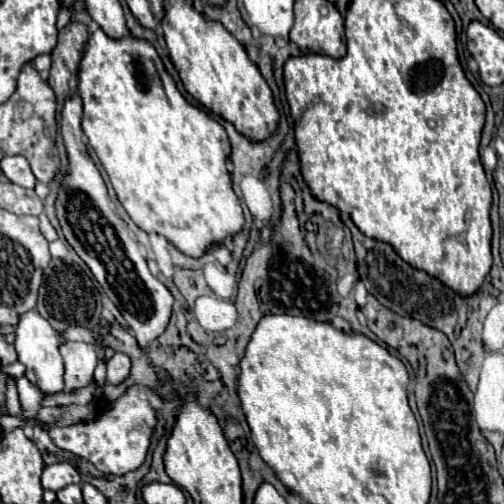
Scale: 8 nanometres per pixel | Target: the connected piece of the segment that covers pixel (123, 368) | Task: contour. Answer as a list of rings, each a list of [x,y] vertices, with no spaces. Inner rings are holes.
[[[117,352],[107,362],[107,380],[111,384],[119,384],[129,376],[131,359],[124,353]]]

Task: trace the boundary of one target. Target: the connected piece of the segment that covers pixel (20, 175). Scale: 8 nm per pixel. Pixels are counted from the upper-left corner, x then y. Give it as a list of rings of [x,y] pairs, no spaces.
[[[3,156],[1,172],[13,182],[23,188],[35,188],[35,176],[31,172],[29,162],[23,156]]]

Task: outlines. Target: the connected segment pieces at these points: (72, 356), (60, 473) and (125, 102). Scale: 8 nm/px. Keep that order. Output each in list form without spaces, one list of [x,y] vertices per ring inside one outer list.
[[[63,342],[59,352],[65,360],[65,388],[75,390],[87,386],[93,380],[93,370],[97,364],[95,346],[87,342]]]
[[[59,462],[59,464],[45,466],[43,476],[41,476],[41,484],[43,484],[43,488],[57,492],[69,484],[81,484],[81,476],[71,464]]]
[[[97,28],[87,40],[79,66],[77,90],[83,100],[83,132],[129,218],[141,230],[165,236],[177,250],[191,258],[201,258],[211,246],[237,236],[243,230],[245,216],[227,170],[227,160],[231,156],[227,132],[207,112],[191,106],[181,96],[171,76],[163,70],[163,62],[155,48],[131,34],[113,40]]]

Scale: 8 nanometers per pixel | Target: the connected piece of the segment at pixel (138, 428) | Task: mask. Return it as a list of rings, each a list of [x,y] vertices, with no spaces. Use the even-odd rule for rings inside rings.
[[[133,384],[95,420],[81,422],[75,426],[53,426],[49,430],[49,436],[57,448],[87,458],[103,474],[125,474],[137,470],[145,462],[155,426],[157,426],[155,408],[149,404],[147,398],[141,396],[141,386]]]

